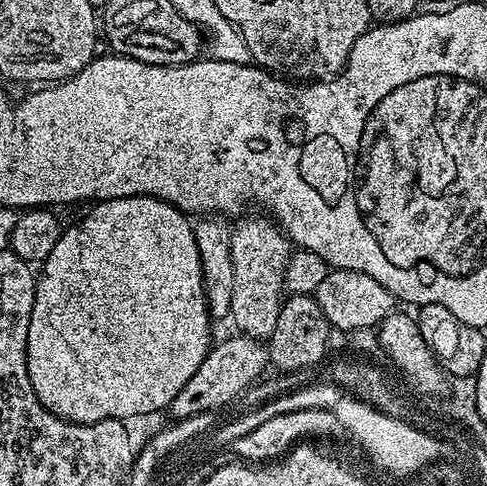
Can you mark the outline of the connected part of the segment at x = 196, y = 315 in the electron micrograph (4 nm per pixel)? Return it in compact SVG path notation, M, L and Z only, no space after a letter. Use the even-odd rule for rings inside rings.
M138 195L137 197L121 197L120 199L105 199L94 204L95 207L88 213L87 219L83 219L80 223L75 223L72 227L68 226L64 230L62 237L57 241L57 245L53 245L53 253L49 253L49 257L41 265L35 281L35 300L33 301L33 313L29 321L29 341L27 342L27 368L29 369L29 381L33 385L33 393L37 393L37 401L41 401L41 405L45 405L45 409L49 409L49 413L53 413L57 417L67 419L71 423L96 423L102 419L122 419L131 421L134 415L151 415L154 411L170 408L173 397L177 397L177 393L181 393L181 389L185 389L185 381L189 381L189 377L193 377L193 373L197 373L197 369L201 369L201 361L205 361L207 352L213 346L213 338L211 339L211 326L213 320L210 311L207 309L207 294L203 288L203 269L201 267L201 257L197 251L197 241L195 240L195 228L192 220L188 218L184 212L179 211L171 203L166 203L160 199L154 199L148 195Z

